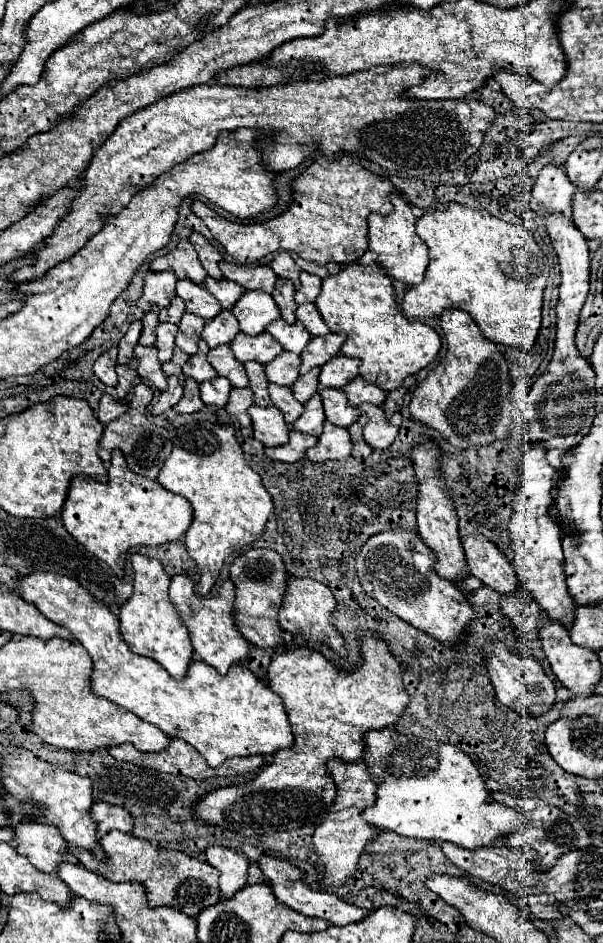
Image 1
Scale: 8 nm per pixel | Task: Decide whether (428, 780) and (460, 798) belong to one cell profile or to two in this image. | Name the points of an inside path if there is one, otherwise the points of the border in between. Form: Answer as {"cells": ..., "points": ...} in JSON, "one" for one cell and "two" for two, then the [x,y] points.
{"cells":"one","points":[[444,793]]}

